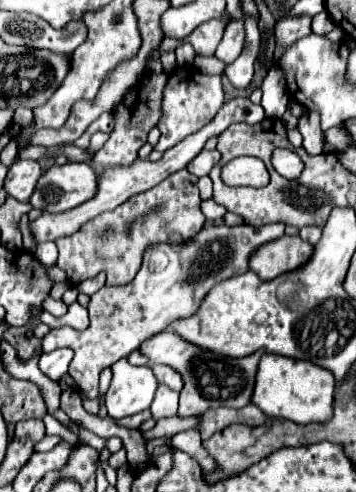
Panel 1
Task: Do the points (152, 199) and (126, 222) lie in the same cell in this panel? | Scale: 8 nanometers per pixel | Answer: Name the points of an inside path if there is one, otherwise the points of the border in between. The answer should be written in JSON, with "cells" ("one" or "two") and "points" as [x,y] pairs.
{"cells":"one","points":[[139,211]]}

